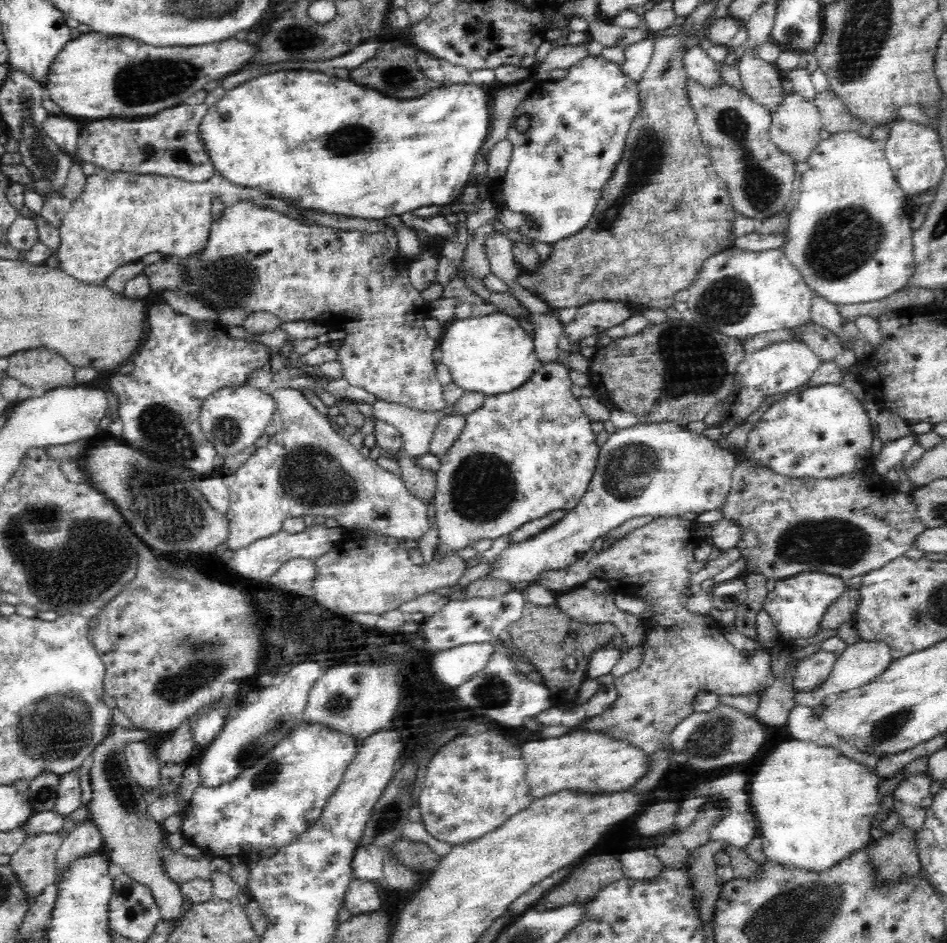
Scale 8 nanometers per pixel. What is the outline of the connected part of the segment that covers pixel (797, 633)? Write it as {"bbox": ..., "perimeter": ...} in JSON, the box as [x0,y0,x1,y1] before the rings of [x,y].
{"bbox":[763,572,845,640],"perimeter":[[[801,572],[796,576],[777,580],[772,592],[765,598],[763,609],[784,640],[810,638],[817,634],[827,608],[842,596],[845,588],[845,580],[839,576],[825,572]]]}

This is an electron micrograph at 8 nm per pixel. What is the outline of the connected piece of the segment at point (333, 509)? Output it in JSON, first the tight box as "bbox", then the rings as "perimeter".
{"bbox":[223,385,434,550],"perimeter":[[[282,385],[282,388],[276,388],[274,390],[273,398],[277,404],[276,408],[281,412],[283,418],[283,427],[270,436],[267,446],[256,448],[255,453],[248,458],[234,474],[236,482],[232,484],[230,488],[230,504],[227,510],[226,518],[228,519],[228,528],[229,528],[229,538],[227,543],[223,548],[229,548],[230,550],[238,550],[238,548],[244,548],[256,540],[261,540],[262,538],[268,538],[277,534],[277,532],[283,527],[283,522],[286,519],[291,519],[292,517],[304,517],[306,514],[322,514],[326,518],[336,518],[339,522],[340,527],[344,528],[345,531],[349,532],[352,529],[354,524],[366,524],[370,530],[372,530],[377,535],[385,535],[388,537],[396,538],[397,540],[409,540],[418,542],[424,534],[434,527],[433,520],[430,518],[427,513],[428,505],[419,498],[416,498],[408,489],[407,485],[404,484],[404,481],[401,479],[400,473],[390,472],[387,469],[380,468],[380,465],[377,463],[377,460],[369,457],[364,457],[354,445],[350,444],[348,440],[344,440],[342,436],[338,436],[328,419],[318,413],[318,410],[306,400],[304,395],[300,393],[300,390],[292,389],[290,385]]]}

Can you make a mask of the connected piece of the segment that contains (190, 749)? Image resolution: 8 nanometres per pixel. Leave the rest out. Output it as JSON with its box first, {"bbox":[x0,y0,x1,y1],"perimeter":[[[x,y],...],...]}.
{"bbox":[155,719,196,766],"perimeter":[[[190,719],[183,720],[178,728],[174,729],[174,734],[170,740],[158,744],[155,752],[161,766],[164,764],[187,764],[194,754],[196,744],[192,736],[192,724]]]}

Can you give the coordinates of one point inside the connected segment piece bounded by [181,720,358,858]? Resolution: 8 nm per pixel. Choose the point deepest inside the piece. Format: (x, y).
(274, 801)

